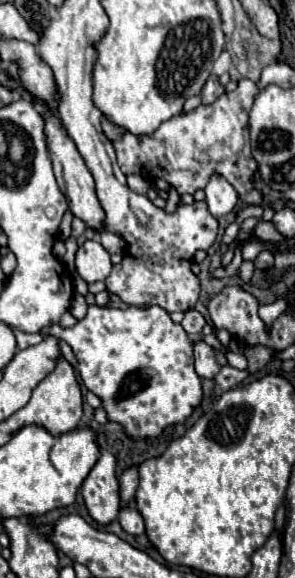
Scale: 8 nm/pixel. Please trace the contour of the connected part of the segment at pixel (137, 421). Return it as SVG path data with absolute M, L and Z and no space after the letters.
M97 304L89 306L87 316L77 322L73 328L61 328L59 324L53 324L49 328L43 328L41 334L53 334L65 340L77 360L79 360L79 374L95 396L99 396L107 420L115 422L123 428L123 432L131 440L143 440L143 438L157 438L167 426L183 424L195 408L203 402L203 386L201 378L195 374L193 368L193 342L183 330L181 324L173 322L169 312L157 304L145 304L145 306L127 306L123 310L119 308L99 308Z

